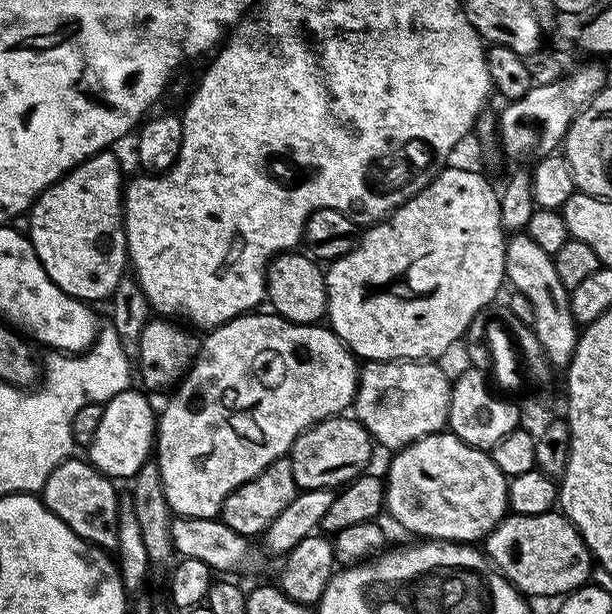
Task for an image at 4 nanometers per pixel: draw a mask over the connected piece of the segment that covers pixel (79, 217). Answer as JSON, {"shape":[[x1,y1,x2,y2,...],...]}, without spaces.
{"shape":[[87,161,71,169,54,186,43,191,28,212,28,238,48,277,61,291,83,301,109,300,128,267,122,167,118,163,98,162,102,161]]}

